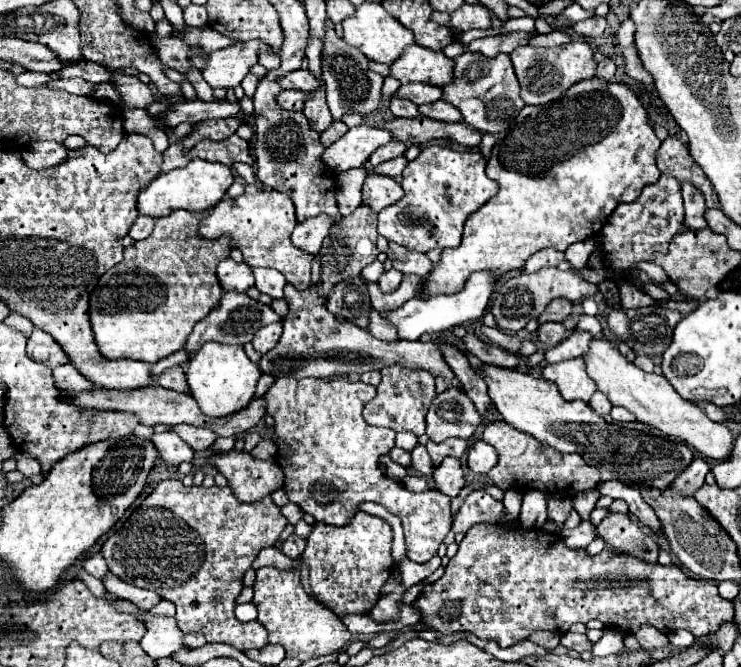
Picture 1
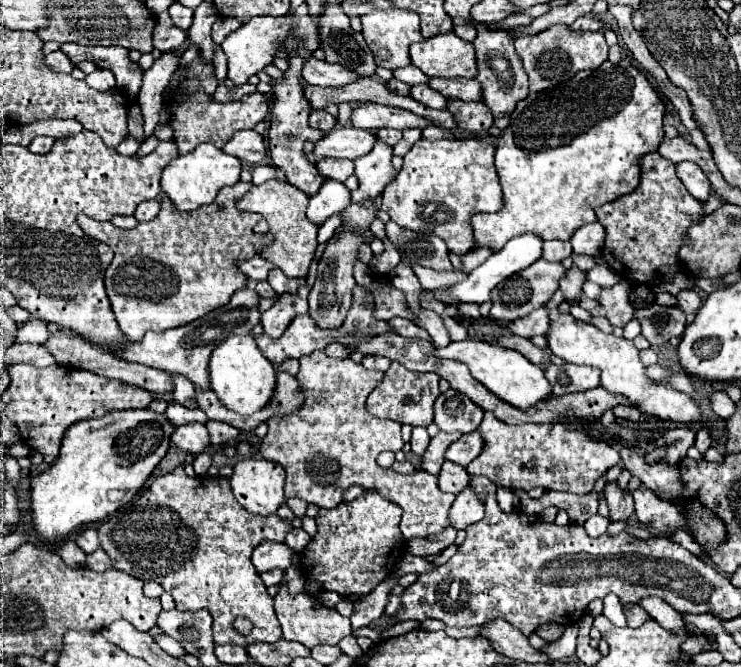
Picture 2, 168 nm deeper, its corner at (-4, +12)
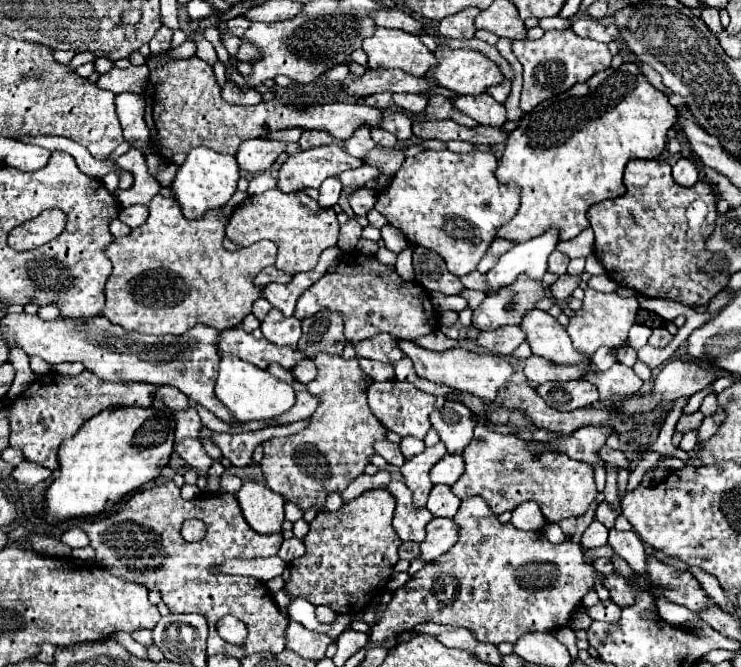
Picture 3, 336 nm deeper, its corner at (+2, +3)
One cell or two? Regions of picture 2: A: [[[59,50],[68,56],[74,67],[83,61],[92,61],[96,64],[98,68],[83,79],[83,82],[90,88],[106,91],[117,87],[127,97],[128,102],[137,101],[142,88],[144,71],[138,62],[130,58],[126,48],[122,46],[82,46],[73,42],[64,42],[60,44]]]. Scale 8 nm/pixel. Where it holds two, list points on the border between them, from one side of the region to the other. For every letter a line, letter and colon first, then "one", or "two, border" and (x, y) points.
A: two, border (98, 68), (107, 69), (114, 76), (116, 86)

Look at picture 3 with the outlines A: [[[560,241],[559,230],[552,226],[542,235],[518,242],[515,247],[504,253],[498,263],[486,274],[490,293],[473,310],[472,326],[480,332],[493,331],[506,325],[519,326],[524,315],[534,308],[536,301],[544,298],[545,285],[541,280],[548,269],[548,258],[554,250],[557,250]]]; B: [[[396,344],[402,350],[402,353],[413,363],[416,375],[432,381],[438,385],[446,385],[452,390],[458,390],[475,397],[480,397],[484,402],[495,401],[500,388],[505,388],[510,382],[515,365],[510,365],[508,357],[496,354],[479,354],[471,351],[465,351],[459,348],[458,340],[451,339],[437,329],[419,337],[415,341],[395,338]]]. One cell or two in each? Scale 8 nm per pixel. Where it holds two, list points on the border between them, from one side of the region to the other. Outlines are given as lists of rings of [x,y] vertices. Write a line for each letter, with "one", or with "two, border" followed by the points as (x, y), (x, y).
A: two, border (540, 281), (521, 275), (510, 284), (506, 284), (490, 293)
B: two, border (414, 342), (421, 347), (437, 351), (457, 346)

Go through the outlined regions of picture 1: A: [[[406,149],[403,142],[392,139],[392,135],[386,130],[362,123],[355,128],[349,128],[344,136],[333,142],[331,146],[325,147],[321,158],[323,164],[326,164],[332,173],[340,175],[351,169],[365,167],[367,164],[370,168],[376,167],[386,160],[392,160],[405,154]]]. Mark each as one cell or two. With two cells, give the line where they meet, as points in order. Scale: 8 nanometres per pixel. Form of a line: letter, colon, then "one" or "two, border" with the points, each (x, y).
A: two, border (392, 139), (379, 147), (369, 157), (366, 161), (367, 163)

